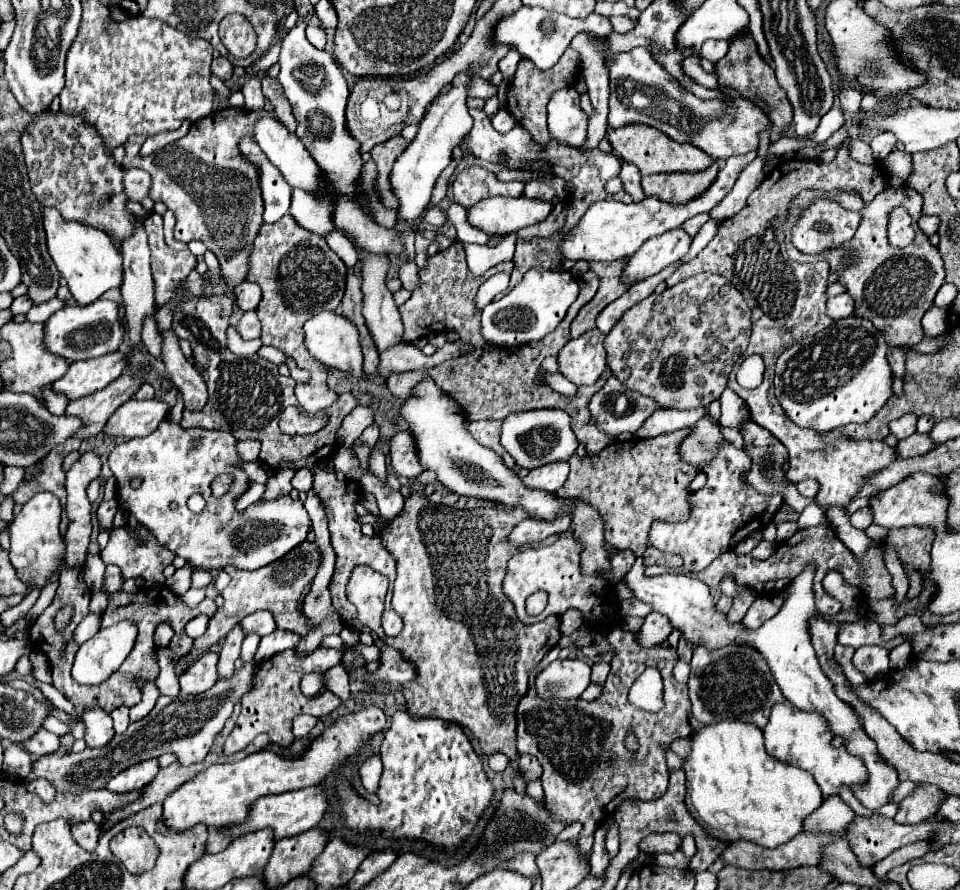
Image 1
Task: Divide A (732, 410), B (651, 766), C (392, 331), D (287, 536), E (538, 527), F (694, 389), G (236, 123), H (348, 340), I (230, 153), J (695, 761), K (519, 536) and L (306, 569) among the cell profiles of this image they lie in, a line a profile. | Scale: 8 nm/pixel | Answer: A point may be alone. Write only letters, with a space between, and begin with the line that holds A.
A
B
C
D
E K
F
G I
H
J
L

